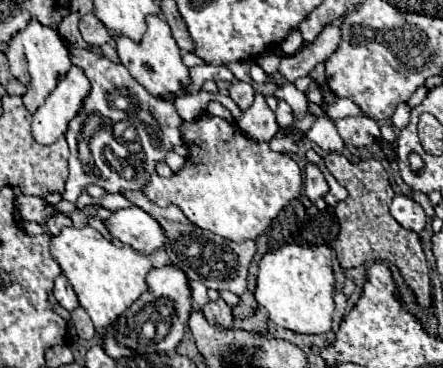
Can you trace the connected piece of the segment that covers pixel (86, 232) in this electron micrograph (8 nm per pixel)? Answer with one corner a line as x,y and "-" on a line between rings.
64,227
58,237
52,237
50,251
96,327
108,327
114,323
116,317
120,317
148,289
146,275
152,269
148,255
142,255
132,247
116,247
92,227

